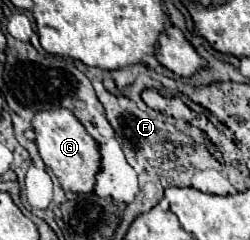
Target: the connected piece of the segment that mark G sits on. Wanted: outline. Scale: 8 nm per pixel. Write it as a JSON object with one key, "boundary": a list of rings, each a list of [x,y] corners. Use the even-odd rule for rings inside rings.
{"boundary":[[[59,108],[59,110],[47,110],[35,114],[33,130],[35,130],[35,144],[39,154],[43,162],[57,176],[63,190],[77,194],[91,192],[95,184],[95,174],[99,172],[101,166],[101,154],[99,154],[99,144],[87,134],[81,122],[69,110]]]}

